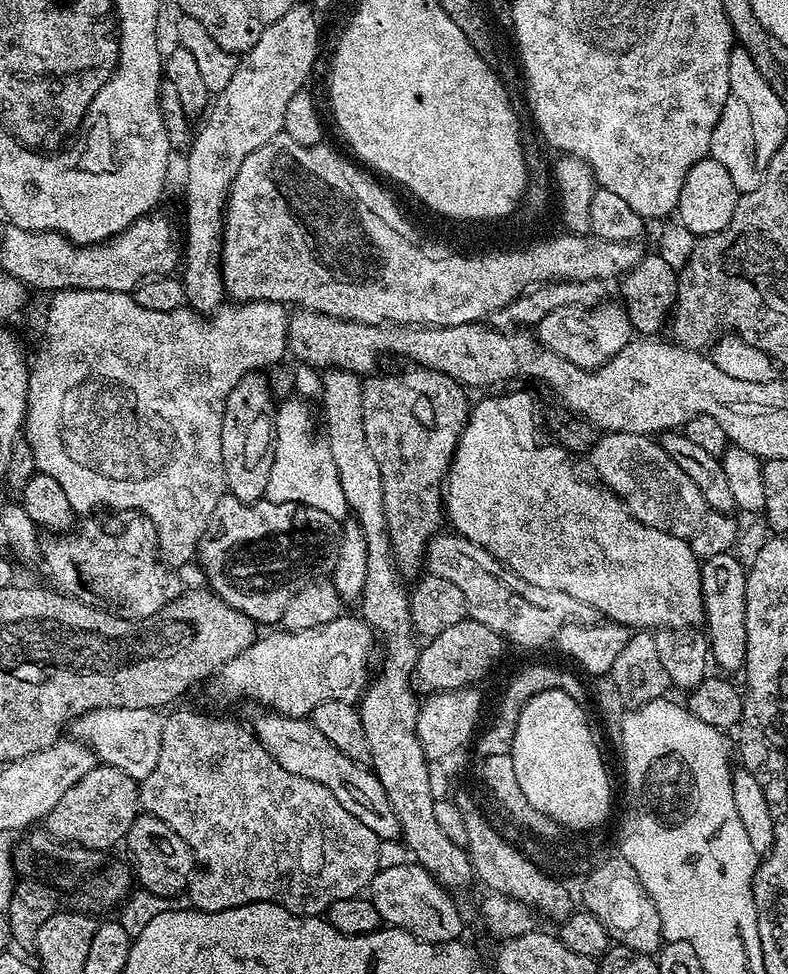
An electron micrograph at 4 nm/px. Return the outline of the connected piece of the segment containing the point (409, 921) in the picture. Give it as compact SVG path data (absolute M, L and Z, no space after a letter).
M385 863L372 880L370 899L385 925L401 928L419 940L445 944L461 939L465 934L460 908L451 900L449 889L436 881L422 865Z

